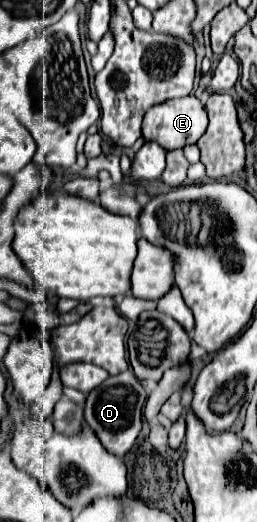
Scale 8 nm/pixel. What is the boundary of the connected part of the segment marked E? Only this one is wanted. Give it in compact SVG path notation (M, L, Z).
M197 96L165 100L143 118L143 138L159 142L165 150L195 144L207 130L207 112Z

